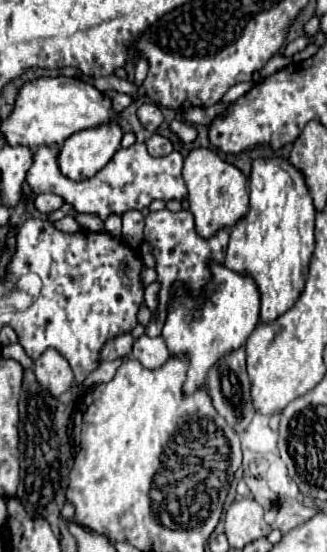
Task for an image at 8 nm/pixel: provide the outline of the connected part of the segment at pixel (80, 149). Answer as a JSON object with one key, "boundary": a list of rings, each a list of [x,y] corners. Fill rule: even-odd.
{"boundary":[[[118,122],[102,124],[90,130],[80,130],[64,140],[58,152],[60,172],[74,180],[86,180],[96,176],[120,148],[122,130]]]}

